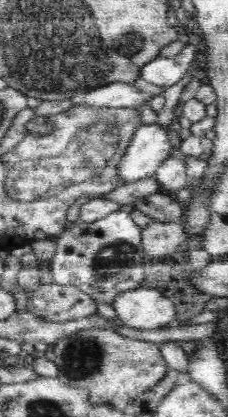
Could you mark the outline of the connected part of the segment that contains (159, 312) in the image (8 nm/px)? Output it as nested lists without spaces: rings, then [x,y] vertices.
[[[142,286],[118,293],[111,306],[123,325],[130,328],[154,330],[176,318],[171,300],[158,290]]]

